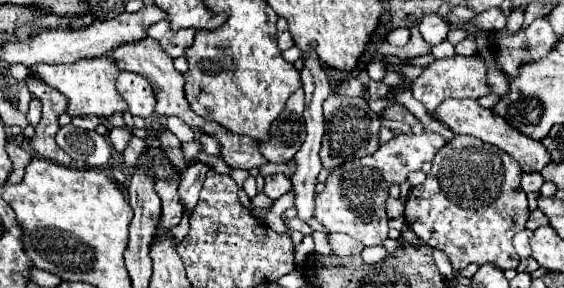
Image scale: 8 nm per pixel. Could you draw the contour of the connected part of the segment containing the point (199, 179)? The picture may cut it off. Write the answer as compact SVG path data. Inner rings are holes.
M195 162L193 166L189 166L189 168L181 174L179 190L177 190L177 192L179 192L181 204L183 204L183 214L191 214L191 210L195 208L207 170L209 170L207 164Z

